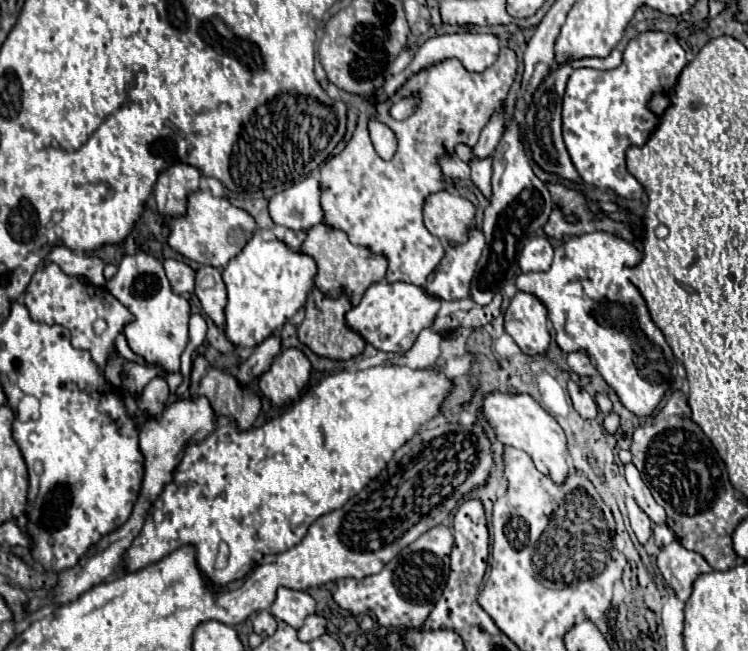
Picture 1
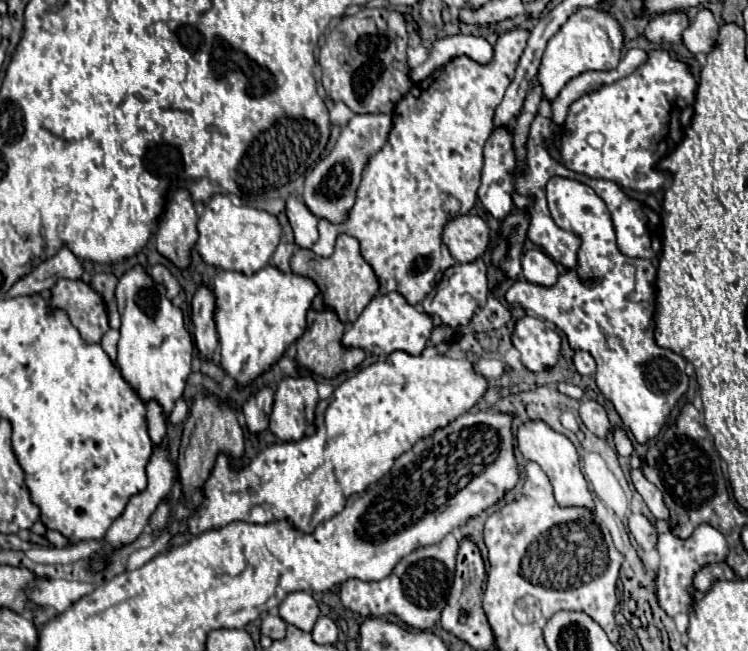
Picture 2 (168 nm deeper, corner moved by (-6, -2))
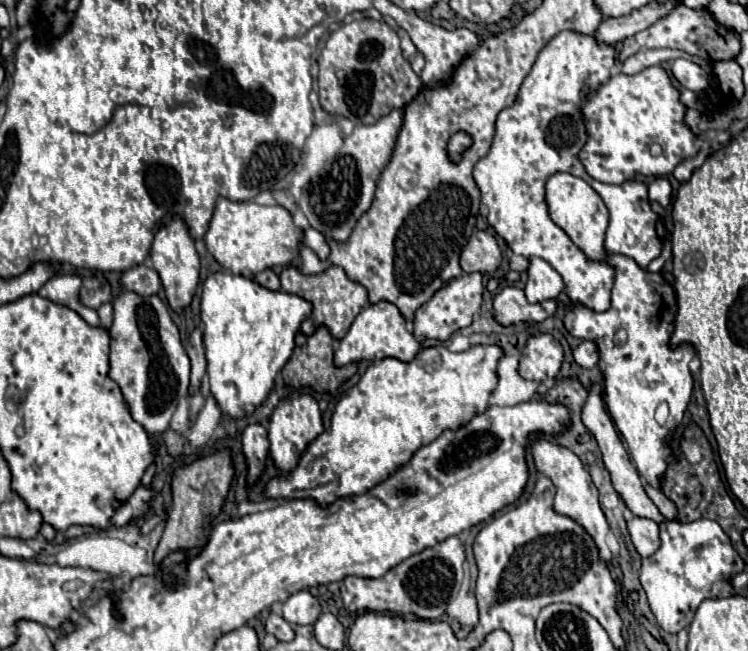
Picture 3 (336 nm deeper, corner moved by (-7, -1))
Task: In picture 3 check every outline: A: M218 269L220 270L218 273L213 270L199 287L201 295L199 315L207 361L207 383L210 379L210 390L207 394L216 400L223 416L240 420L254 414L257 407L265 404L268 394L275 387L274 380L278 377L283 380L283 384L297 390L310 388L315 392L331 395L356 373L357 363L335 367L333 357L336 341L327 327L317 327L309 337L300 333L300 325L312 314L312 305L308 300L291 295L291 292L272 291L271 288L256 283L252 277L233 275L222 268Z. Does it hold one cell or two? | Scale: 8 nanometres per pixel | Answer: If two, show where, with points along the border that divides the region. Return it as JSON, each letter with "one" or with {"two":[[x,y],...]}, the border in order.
{"A":{"two":[[299,332],[294,338],[293,349],[280,370],[280,376]]}}

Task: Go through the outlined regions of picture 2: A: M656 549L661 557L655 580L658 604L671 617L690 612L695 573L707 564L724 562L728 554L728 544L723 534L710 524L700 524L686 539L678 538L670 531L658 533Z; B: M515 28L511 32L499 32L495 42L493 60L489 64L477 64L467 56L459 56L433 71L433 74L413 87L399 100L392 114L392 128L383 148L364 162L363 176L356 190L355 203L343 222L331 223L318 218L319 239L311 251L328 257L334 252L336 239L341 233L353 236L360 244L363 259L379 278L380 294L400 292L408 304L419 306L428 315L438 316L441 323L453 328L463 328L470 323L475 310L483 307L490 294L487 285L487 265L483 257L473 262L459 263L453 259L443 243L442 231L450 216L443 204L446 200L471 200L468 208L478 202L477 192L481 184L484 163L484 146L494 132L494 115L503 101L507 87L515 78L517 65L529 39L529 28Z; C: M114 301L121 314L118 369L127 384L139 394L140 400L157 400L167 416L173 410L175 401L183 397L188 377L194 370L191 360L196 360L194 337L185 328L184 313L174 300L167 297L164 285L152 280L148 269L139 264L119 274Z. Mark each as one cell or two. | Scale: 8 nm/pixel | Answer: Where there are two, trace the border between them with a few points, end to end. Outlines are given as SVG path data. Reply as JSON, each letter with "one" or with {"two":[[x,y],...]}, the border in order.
{"A":"one","B":{"two":[[456,263],[453,263],[442,274],[440,280],[421,301],[421,306]]},"C":"one"}

